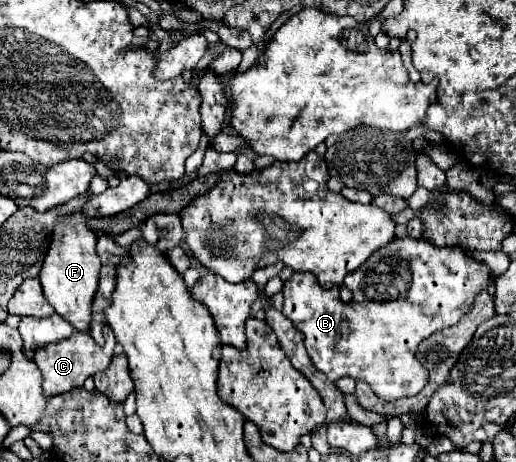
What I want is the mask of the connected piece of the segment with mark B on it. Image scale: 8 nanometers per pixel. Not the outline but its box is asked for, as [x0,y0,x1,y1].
[283,237,491,401]

